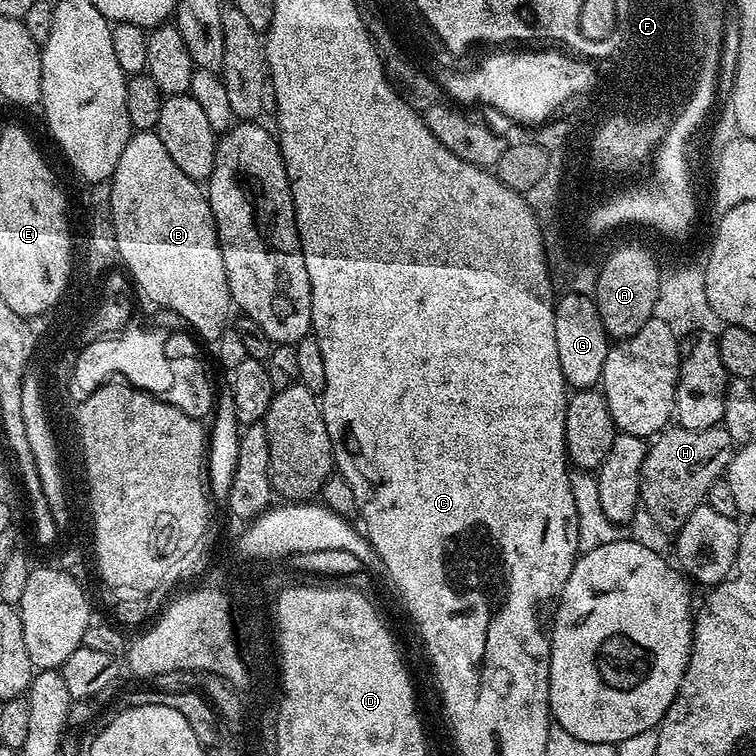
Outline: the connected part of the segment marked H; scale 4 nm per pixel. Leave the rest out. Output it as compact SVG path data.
M669 426L659 433L649 443L646 462L642 462L640 475L640 502L643 511L664 532L675 534L681 526L694 514L694 510L705 503L709 486L715 480L721 479L728 471L728 464L734 453L734 442L728 431L722 426L707 428L706 430L686 430L679 426Z

